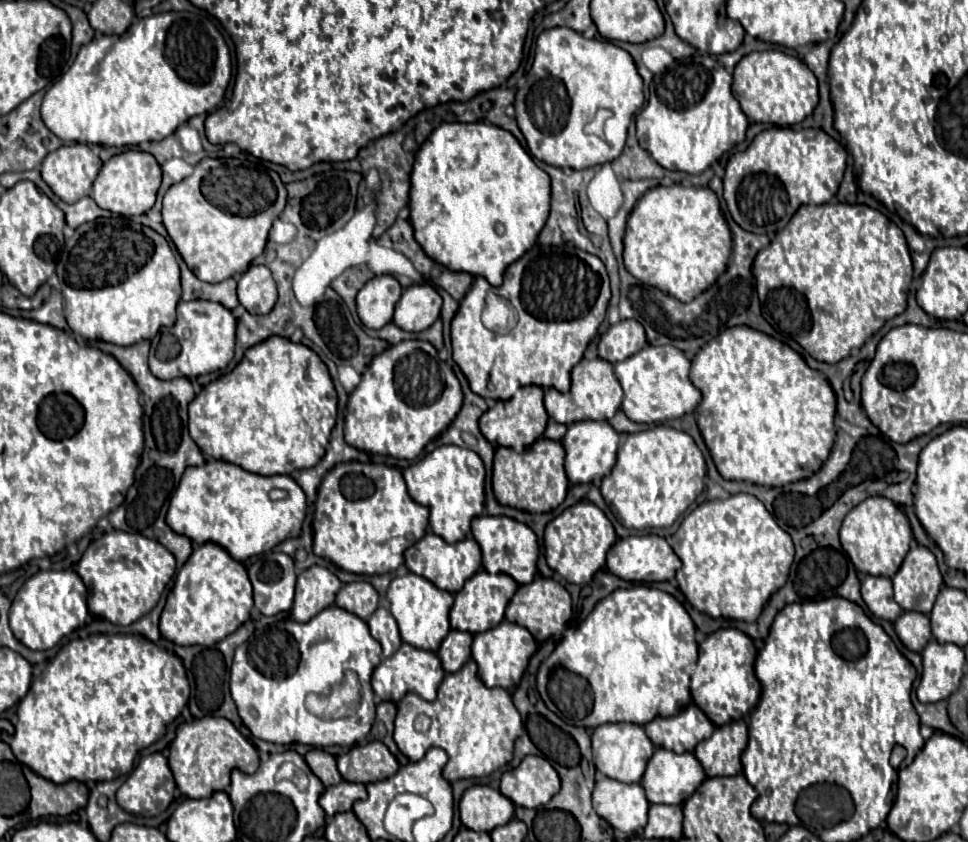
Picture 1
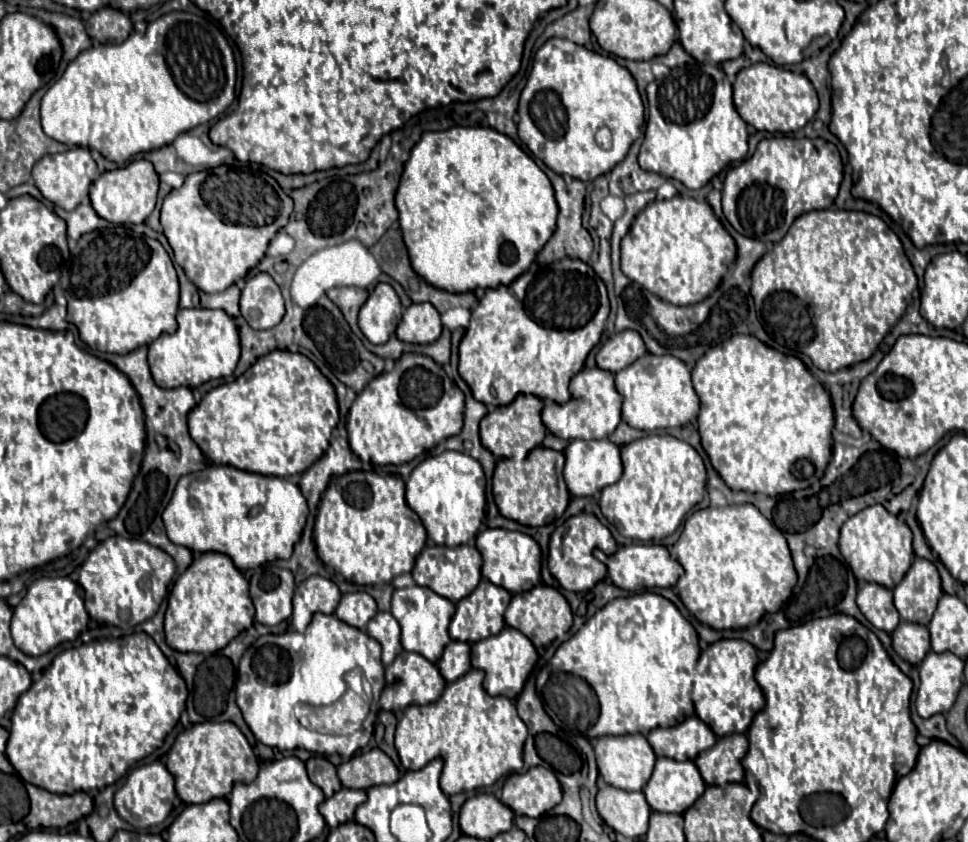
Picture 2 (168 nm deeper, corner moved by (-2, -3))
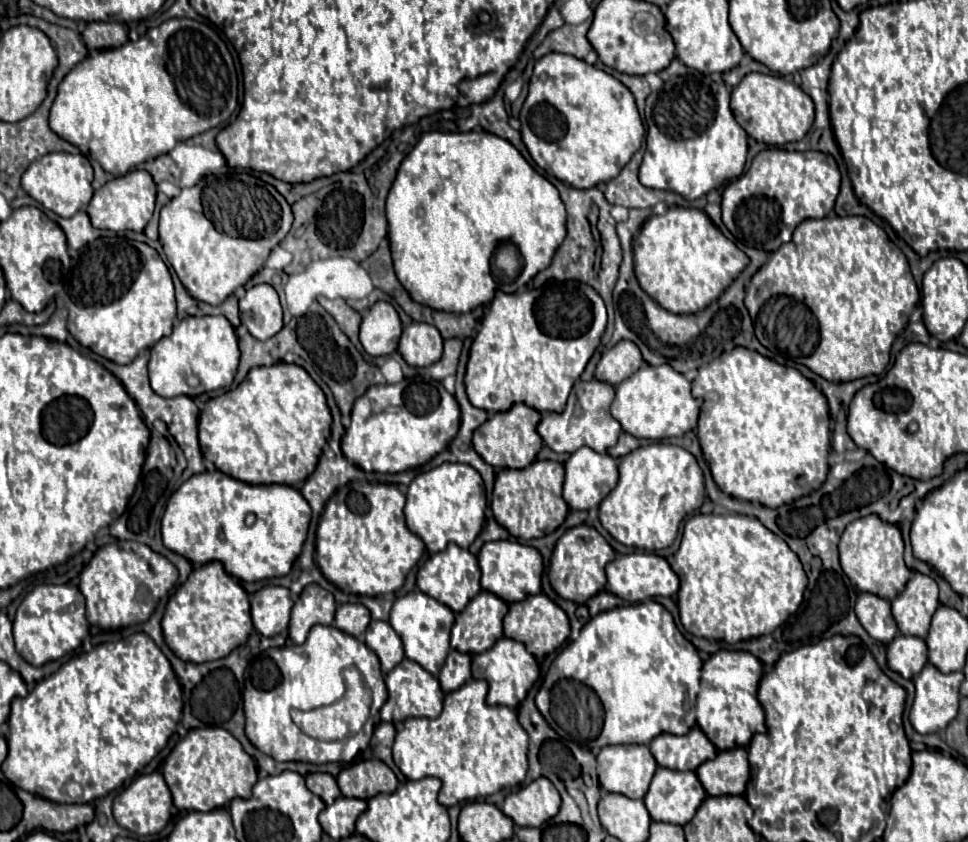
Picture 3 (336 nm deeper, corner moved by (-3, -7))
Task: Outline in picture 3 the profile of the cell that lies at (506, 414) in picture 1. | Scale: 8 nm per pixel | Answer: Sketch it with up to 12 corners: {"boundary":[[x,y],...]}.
{"boundary":[[525,404],[493,414],[473,448],[495,468],[525,468],[543,448],[541,414]]}

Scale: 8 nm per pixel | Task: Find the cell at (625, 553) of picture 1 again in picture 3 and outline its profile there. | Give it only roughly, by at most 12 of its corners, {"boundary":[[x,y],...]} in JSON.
{"boundary":[[653,552],[617,554],[607,590],[627,602],[673,596],[679,578]]}

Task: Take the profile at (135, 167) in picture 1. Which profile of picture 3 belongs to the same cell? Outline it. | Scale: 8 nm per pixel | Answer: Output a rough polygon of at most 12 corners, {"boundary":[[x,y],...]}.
{"boundary":[[133,170],[95,190],[95,228],[143,232],[157,184]]}

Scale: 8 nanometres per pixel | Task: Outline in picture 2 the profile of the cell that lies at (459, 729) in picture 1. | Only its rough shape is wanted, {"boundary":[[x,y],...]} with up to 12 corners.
{"boundary":[[482,670],[406,708],[406,770],[442,758],[446,796],[522,768],[528,728]]}

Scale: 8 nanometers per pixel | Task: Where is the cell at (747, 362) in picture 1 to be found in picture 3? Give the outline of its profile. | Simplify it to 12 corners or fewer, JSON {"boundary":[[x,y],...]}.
{"boundary":[[737,346],[699,368],[725,494],[779,508],[823,484],[829,406]]}

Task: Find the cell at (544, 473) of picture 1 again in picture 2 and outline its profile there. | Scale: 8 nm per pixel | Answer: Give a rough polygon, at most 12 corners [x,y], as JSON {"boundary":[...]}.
{"boundary":[[534,448],[496,464],[504,518],[544,526],[570,502],[564,454]]}

